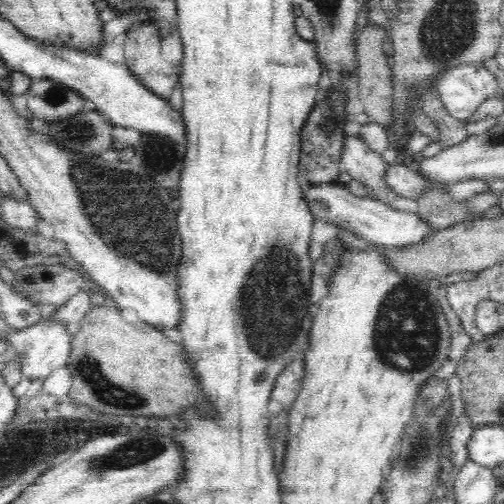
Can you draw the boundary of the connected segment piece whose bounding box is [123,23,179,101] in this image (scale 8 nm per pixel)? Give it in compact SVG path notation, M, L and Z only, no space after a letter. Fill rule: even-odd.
M134 23L125 33L127 67L148 90L168 101L179 71L163 57L158 29L150 23Z

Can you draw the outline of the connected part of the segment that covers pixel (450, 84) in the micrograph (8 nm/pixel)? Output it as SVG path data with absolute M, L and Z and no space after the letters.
M482 62L452 66L438 74L433 86L446 112L458 122L469 119L484 100L500 94L497 78Z

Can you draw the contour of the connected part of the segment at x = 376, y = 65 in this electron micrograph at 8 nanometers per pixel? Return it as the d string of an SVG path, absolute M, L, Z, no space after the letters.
M369 21L360 33L357 33L355 40L356 70L358 80L358 94L360 102L364 106L364 112L371 119L370 122L378 123L384 129L391 129L392 124L392 103L393 103L393 80L391 77L391 66L383 51L383 44L388 39L387 33L382 27Z

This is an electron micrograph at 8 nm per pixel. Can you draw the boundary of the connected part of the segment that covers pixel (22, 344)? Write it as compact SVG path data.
M47 316L30 328L24 330L10 330L8 342L16 349L18 358L21 359L21 374L29 380L46 380L54 370L62 367L68 360L71 351L71 336L64 325L54 323Z

